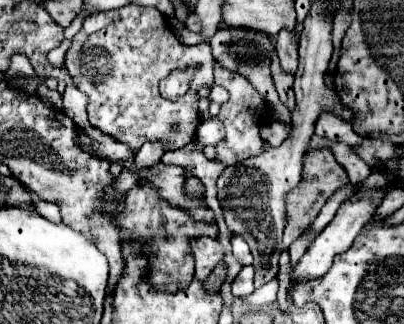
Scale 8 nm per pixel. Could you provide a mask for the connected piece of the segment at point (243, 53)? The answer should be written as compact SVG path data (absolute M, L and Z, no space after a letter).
M227 28L227 30L217 30L211 40L209 40L211 48L213 48L213 58L227 70L231 72L239 72L243 74L253 86L255 90L267 98L267 102L273 106L273 110L277 112L277 118L283 120L283 122L289 122L289 110L281 104L279 96L277 96L277 90L273 86L273 78L271 78L271 52L275 50L275 40L267 38L265 34L259 34L259 32L253 32L253 30L243 30L243 28Z

